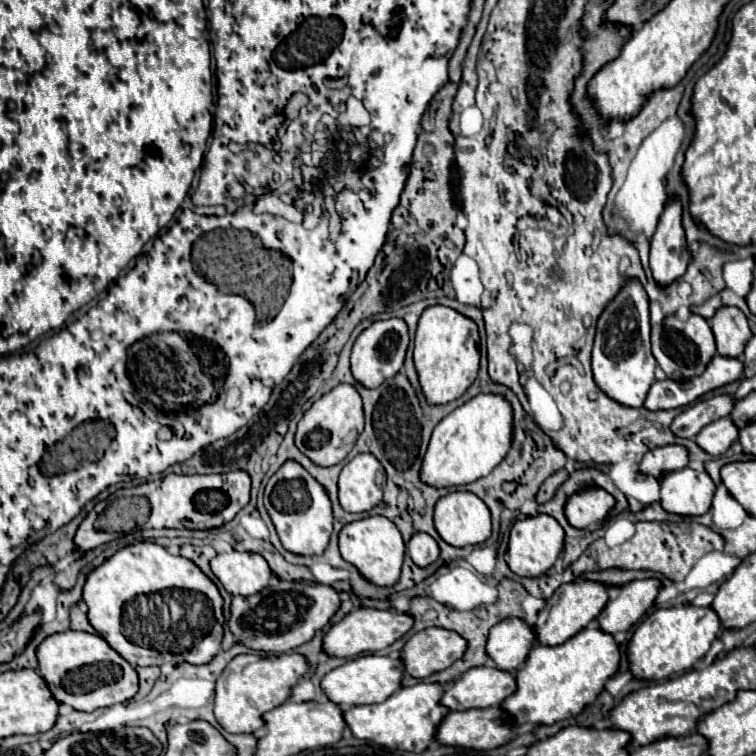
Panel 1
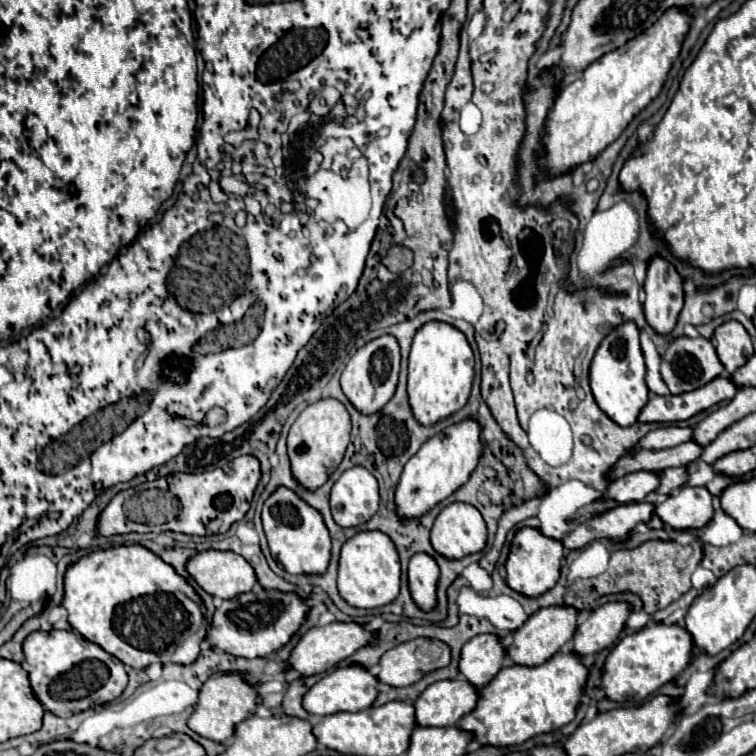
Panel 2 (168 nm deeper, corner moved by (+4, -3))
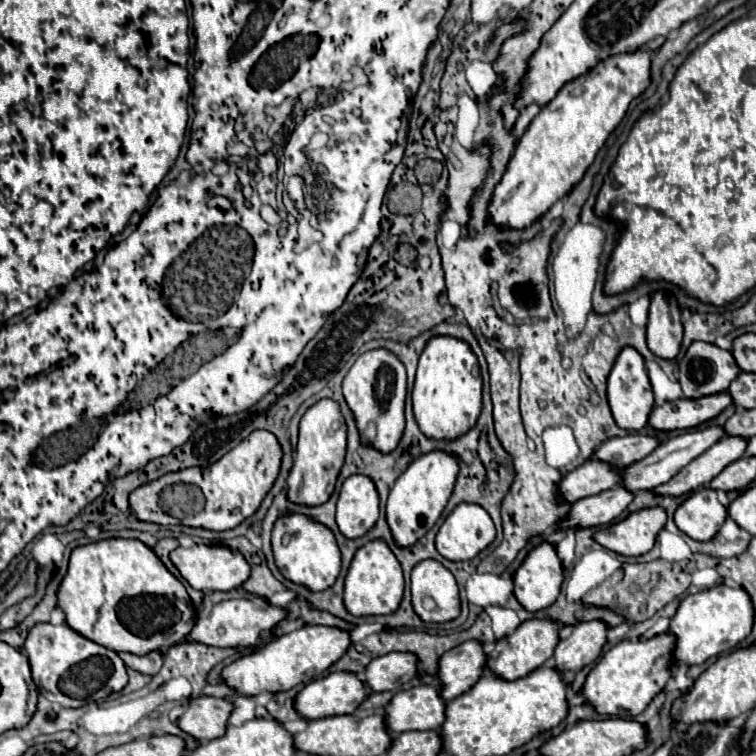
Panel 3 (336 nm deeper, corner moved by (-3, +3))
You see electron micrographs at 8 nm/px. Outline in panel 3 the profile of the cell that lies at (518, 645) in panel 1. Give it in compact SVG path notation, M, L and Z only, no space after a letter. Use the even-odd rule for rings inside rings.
M464 642L452 650L448 650L440 658L438 678L442 682L442 698L452 700L464 692L468 692L484 674L488 664L488 654L484 654L484 646L480 642Z

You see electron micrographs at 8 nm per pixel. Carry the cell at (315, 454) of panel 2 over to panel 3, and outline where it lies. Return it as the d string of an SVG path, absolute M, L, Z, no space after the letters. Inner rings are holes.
M322 398L306 410L306 414L300 420L300 434L298 434L298 446L296 446L296 454L294 454L294 466L292 466L288 482L286 482L288 498L292 502L318 506L330 498L336 478L340 474L340 468L344 464L346 438L348 438L348 428L346 428L340 404L336 400Z

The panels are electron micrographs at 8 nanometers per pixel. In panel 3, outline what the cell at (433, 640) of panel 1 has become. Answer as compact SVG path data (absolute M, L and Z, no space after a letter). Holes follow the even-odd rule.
M390 652L380 658L374 658L364 670L364 682L376 690L398 690L408 684L418 670L420 660L412 652Z

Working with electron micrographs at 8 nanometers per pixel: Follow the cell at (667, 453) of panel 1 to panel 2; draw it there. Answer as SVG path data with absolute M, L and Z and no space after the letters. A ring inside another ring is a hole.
M635 472L629 476L623 476L621 480L615 480L607 486L603 498L615 500L619 504L627 502L641 502L649 492L653 492L659 484L657 472Z

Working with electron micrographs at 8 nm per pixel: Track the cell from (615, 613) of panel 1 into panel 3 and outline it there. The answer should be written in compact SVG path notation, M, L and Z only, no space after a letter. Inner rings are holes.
M590 620L576 624L574 632L566 640L560 640L560 644L556 646L554 652L556 668L560 672L568 672L592 664L600 656L606 640L608 640L606 622Z

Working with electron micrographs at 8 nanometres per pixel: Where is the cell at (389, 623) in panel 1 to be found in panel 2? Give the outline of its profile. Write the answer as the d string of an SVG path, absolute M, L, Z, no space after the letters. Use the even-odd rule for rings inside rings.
M331 622L321 628L311 628L299 638L297 646L291 650L291 654L287 658L287 668L299 672L303 678L321 674L321 672L327 672L333 666L337 666L341 660L349 658L353 652L357 652L357 648L363 648L365 644L373 644L373 640L375 640L375 634L367 632L363 626L359 626L355 622L349 622L349 624Z

